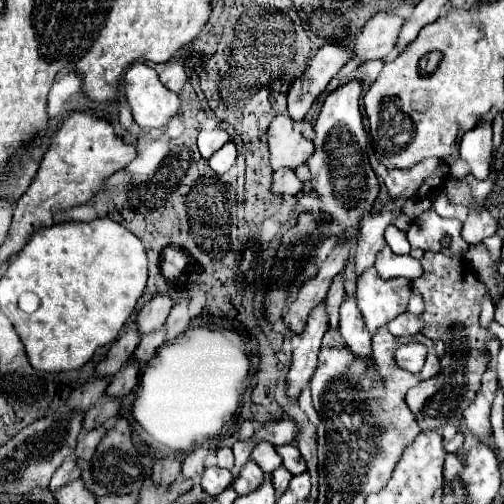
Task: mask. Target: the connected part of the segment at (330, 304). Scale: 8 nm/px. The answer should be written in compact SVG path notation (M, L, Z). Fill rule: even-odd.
M336 275L326 297L326 313L330 317L328 329L338 329L338 309L342 301L344 301L344 283L342 283L342 275Z

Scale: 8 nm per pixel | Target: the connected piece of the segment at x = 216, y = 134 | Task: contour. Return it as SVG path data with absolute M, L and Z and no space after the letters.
M204 129L204 131L200 131L200 135L198 135L198 149L200 149L200 155L204 157L204 159L208 159L214 151L218 151L222 145L226 145L230 141L230 135L226 133L226 131L222 131L222 129Z

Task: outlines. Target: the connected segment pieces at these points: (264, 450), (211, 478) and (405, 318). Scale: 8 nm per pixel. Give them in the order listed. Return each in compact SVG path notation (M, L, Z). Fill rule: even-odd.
M260 441L254 447L250 457L262 467L264 473L272 473L282 465L282 457L276 453L276 447L272 443L268 443L268 441Z
M208 467L202 475L202 489L208 493L208 495L220 495L226 487L230 487L234 481L232 477L232 471L228 469L222 469L222 467Z
M402 313L388 323L388 331L392 335L414 335L414 333L420 333L422 327L424 327L422 319L418 319L412 313Z

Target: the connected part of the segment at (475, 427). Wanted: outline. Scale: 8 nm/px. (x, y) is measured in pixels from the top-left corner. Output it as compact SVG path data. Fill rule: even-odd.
M492 365L482 377L482 387L476 393L476 399L462 411L462 419L464 419L466 427L480 441L486 441L492 435L490 407L492 407L492 401L494 401L498 389L500 389L500 385L496 379L496 367Z

